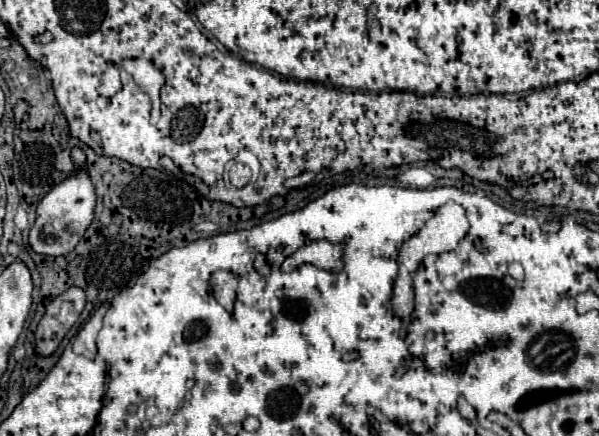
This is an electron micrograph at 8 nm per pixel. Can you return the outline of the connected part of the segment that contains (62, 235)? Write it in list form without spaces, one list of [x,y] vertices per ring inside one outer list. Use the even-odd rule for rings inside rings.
[[[82,170],[76,176],[68,178],[66,182],[54,186],[54,190],[50,190],[38,204],[38,210],[36,210],[38,218],[30,230],[32,250],[38,254],[46,254],[46,256],[62,256],[74,250],[74,246],[78,244],[78,240],[84,236],[86,228],[92,222],[94,204],[96,204],[94,186],[90,178],[82,174]]]

